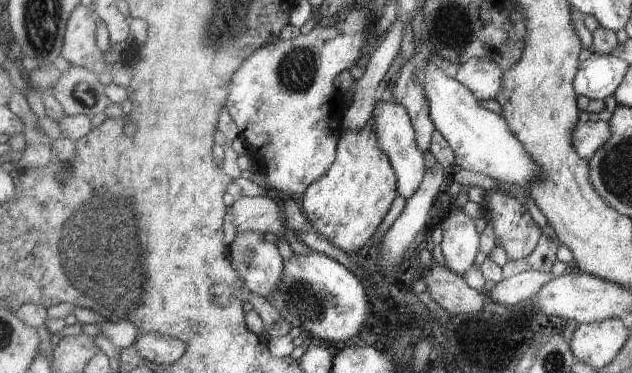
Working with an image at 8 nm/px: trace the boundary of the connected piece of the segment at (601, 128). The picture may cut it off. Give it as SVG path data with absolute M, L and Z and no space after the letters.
M582 121L580 127L574 129L572 139L574 144L574 151L581 156L582 159L589 159L603 147L612 135L612 129L607 121Z

